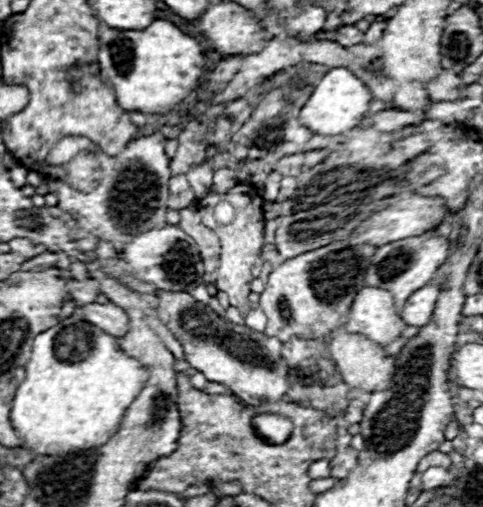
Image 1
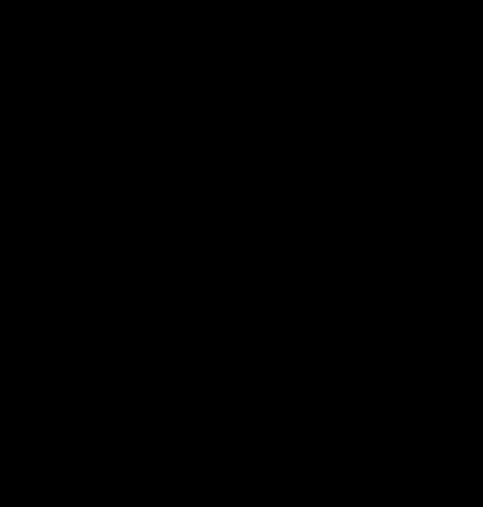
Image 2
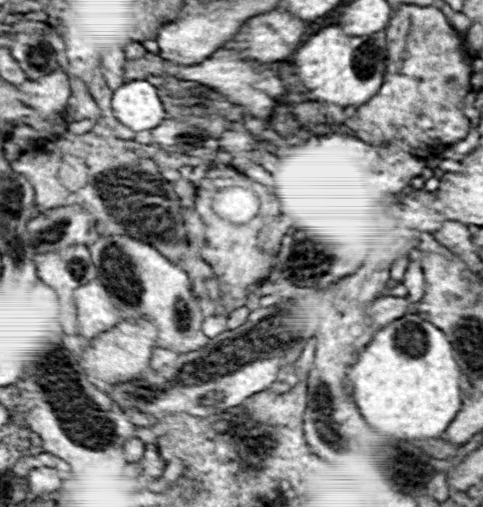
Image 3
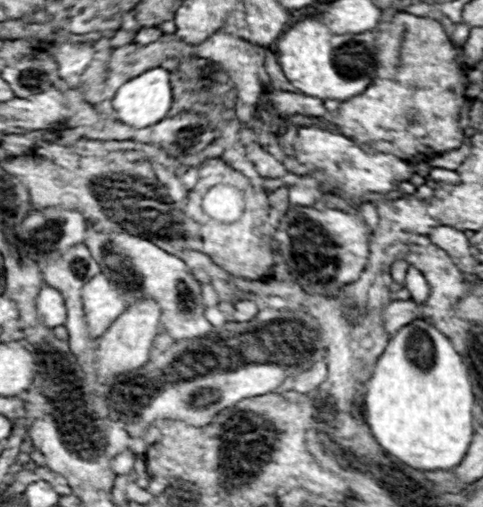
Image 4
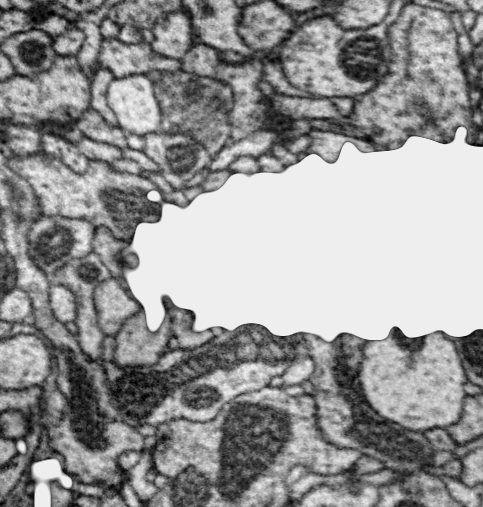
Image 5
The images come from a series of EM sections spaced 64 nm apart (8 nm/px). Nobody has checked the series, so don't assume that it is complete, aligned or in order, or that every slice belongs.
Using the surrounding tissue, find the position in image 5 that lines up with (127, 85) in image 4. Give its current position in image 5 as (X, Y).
(117, 84)

